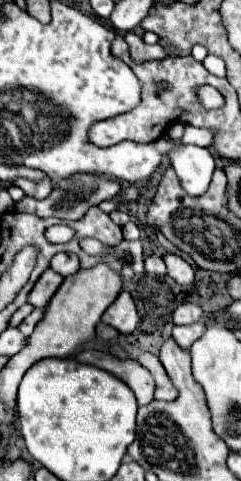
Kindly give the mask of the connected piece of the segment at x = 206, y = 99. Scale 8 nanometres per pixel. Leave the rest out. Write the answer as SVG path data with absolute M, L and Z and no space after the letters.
M207 84L197 88L197 100L203 104L203 108L209 108L209 110L221 108L225 104L221 92L217 88L213 88L213 86L207 86Z

